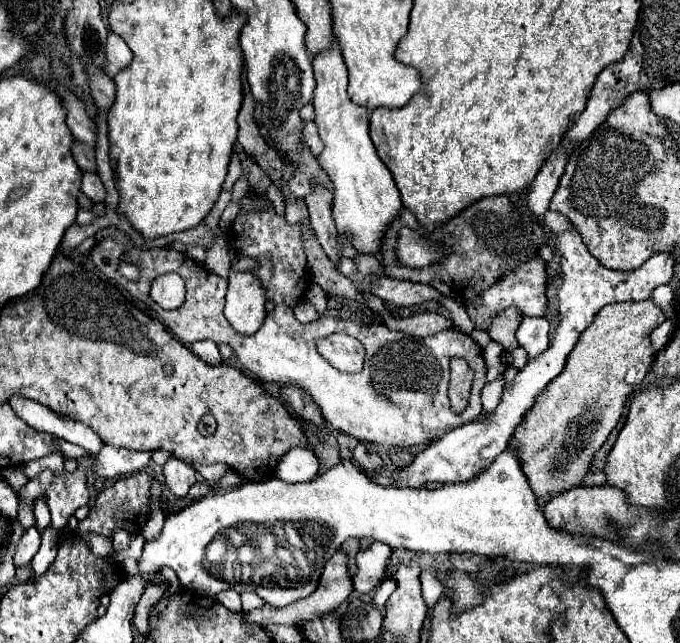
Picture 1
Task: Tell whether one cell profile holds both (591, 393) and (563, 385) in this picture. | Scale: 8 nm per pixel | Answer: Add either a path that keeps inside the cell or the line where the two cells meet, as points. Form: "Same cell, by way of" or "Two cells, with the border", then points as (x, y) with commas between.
Same cell, by way of (577, 388)

